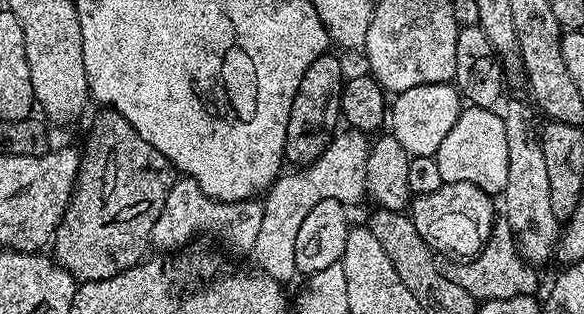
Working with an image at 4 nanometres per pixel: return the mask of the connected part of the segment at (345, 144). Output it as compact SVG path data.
M341 128L316 162L305 166L303 173L281 174L267 190L262 201L259 234L250 254L261 272L281 283L297 274L295 265L296 236L308 213L326 200L336 200L352 207L366 195L367 163L370 141L367 134L354 128Z

